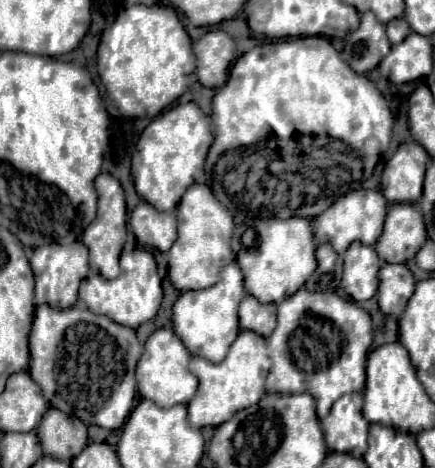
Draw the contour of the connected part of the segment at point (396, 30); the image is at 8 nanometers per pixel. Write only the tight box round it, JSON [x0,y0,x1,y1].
[387,17,411,45]

